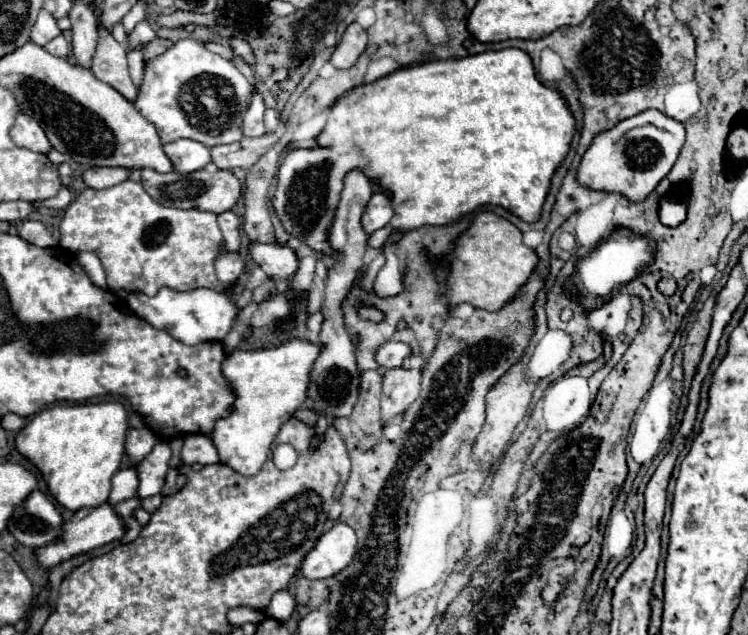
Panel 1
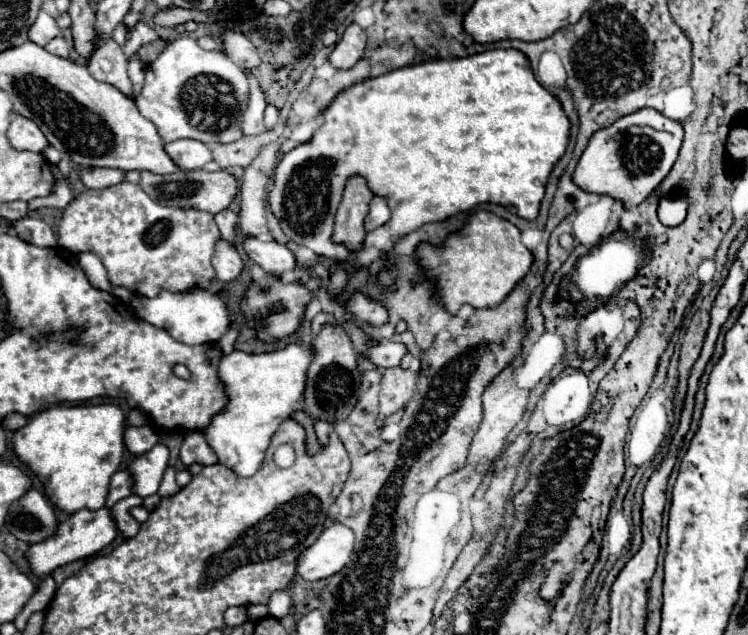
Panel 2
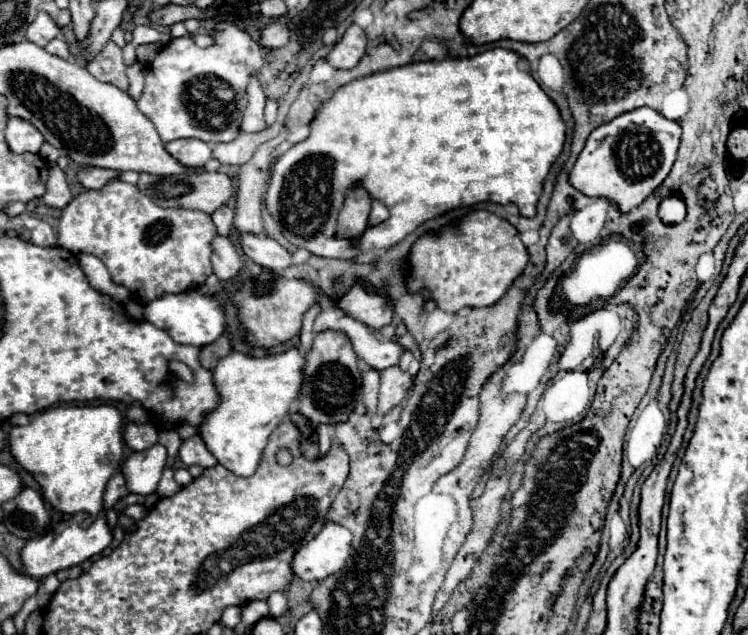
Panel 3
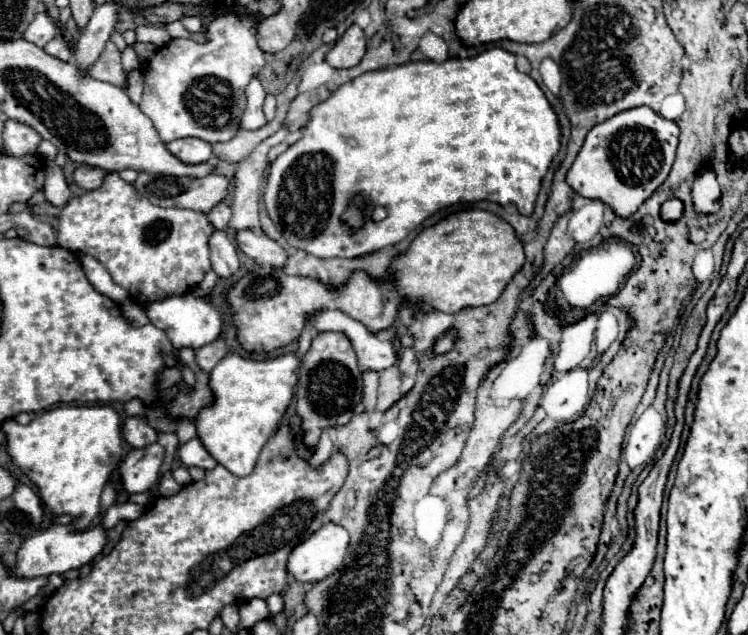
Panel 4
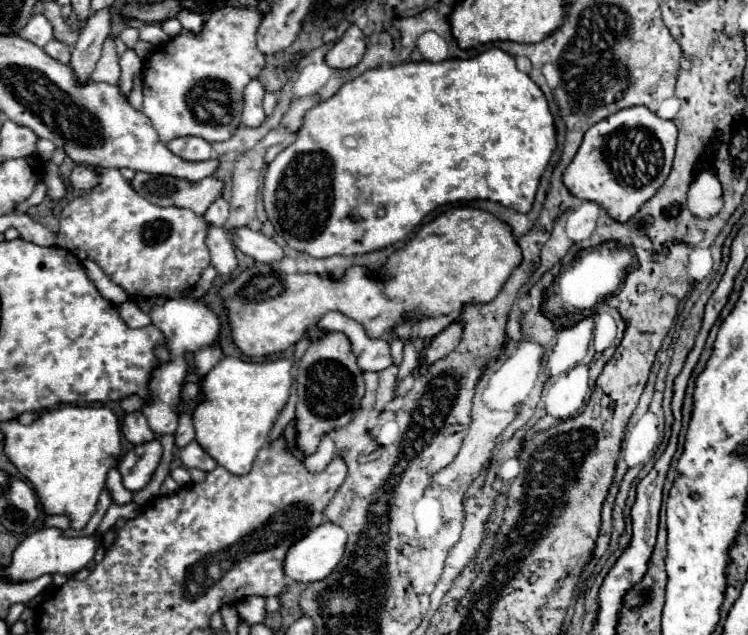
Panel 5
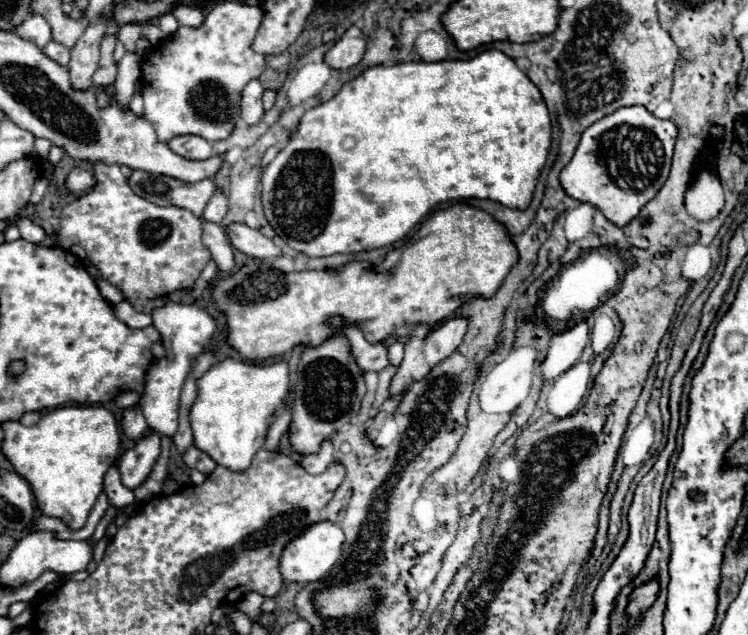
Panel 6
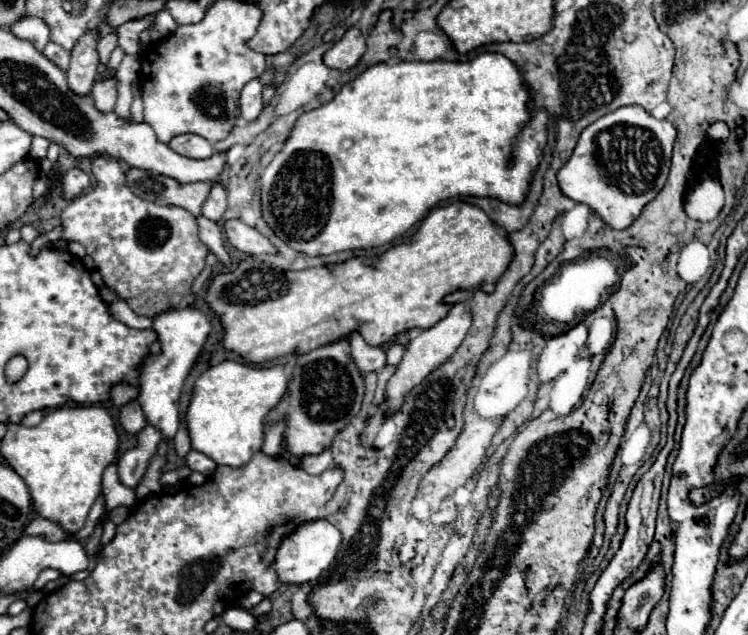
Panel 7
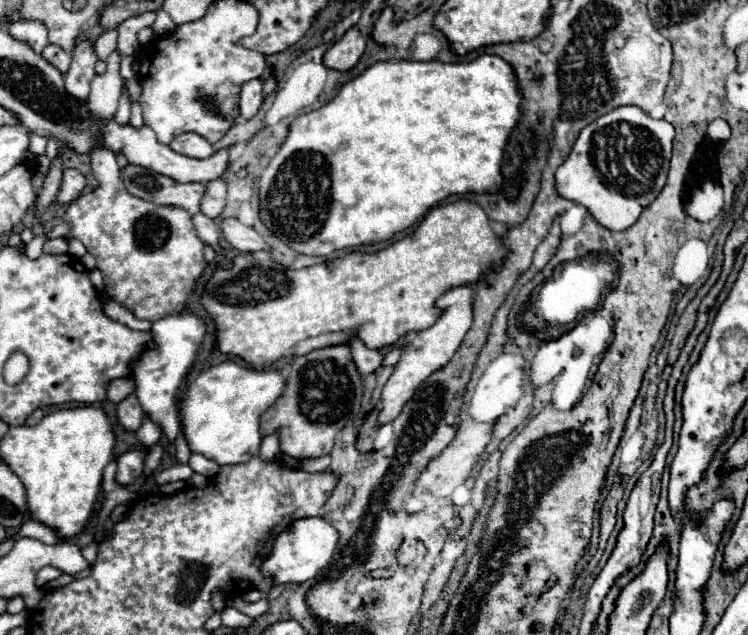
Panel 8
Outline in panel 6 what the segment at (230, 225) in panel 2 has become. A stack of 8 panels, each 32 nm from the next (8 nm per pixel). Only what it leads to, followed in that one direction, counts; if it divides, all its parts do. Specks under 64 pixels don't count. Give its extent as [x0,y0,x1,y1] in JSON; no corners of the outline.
[202,190,228,224]

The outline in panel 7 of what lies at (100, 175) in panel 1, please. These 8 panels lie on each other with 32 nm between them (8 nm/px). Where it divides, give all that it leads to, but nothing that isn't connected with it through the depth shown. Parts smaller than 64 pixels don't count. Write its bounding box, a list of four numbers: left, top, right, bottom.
[62,168,90,200]

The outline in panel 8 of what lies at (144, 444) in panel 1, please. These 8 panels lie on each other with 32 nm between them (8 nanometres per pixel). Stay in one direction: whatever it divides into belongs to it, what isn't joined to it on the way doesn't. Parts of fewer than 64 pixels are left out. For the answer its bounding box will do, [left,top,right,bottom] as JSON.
[116,394,144,430]

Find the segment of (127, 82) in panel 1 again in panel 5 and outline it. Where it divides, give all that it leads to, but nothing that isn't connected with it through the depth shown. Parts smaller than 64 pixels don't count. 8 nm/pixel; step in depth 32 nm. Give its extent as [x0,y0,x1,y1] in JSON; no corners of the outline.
[92,38,120,84]

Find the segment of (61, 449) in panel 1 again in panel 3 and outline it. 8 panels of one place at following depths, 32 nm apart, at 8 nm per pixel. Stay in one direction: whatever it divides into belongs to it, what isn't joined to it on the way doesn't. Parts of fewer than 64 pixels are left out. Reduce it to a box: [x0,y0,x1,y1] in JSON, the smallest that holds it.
[2,406,124,516]

